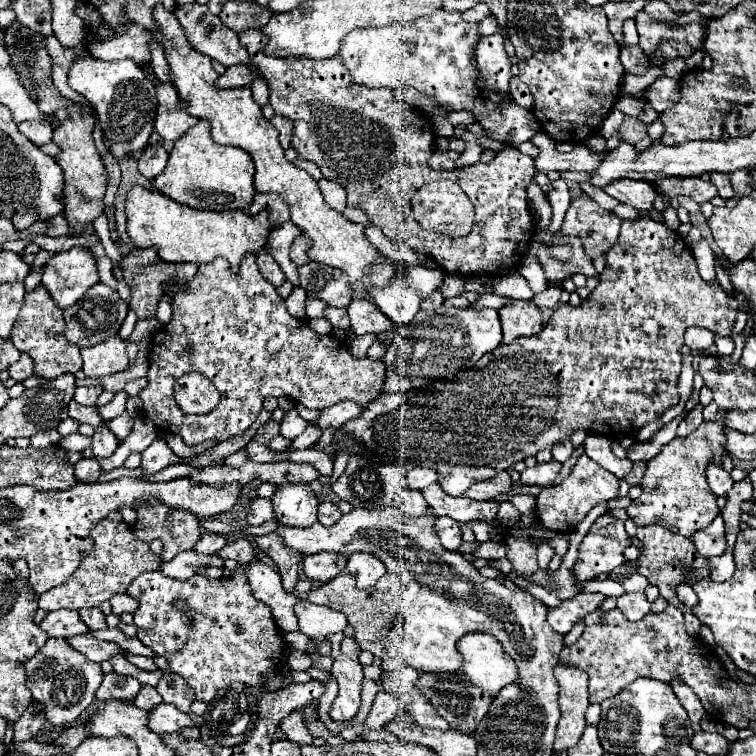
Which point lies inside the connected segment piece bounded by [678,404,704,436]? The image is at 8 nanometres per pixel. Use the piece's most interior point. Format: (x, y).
(692, 420)

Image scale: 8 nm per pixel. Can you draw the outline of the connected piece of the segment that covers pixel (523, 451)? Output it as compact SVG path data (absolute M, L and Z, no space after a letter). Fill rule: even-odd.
M640 218L636 222L622 222L620 236L616 244L606 252L606 268L600 274L600 284L592 290L590 298L582 302L582 306L574 308L570 304L562 304L552 312L550 322L534 336L524 336L516 338L512 344L500 344L496 350L484 354L472 368L458 372L452 378L446 380L436 380L424 388L416 388L412 392L404 394L382 394L378 400L370 402L362 416L350 420L344 424L344 432L352 434L356 440L362 440L366 456L372 460L378 460L380 464L392 464L392 462L402 462L406 470L414 466L428 466L438 472L438 484L442 486L444 492L450 496L464 496L470 484L480 482L480 480L490 480L502 470L510 470L516 462L534 456L538 450L552 448L558 440L570 436L576 428L582 428L592 434L604 434L604 436L634 436L644 424L658 420L668 408L678 404L678 376L682 370L682 346L684 346L684 332L688 326L700 326L716 334L732 334L734 322L736 322L736 312L738 312L738 300L734 294L728 294L722 290L718 280L706 282L700 278L696 270L696 260L690 250L690 246L682 240L678 232L668 230L664 224L654 222L650 218Z

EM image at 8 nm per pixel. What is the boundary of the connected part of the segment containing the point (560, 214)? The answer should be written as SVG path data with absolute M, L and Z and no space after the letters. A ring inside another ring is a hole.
M562 178L550 182L550 190L548 190L548 202L552 204L554 210L554 218L552 218L548 230L539 233L540 240L551 240L555 233L560 230L560 224L564 220L564 214L570 206L570 192L566 188L566 182Z

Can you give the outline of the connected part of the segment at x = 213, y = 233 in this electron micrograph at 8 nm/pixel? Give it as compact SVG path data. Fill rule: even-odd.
M134 186L128 192L126 202L128 216L128 236L138 248L156 246L164 262L196 262L208 264L214 258L226 258L234 272L240 270L242 258L246 254L258 256L268 246L268 236L272 224L268 222L268 212L250 214L242 210L230 212L202 212L182 204L174 204L170 198L156 190L144 190Z

